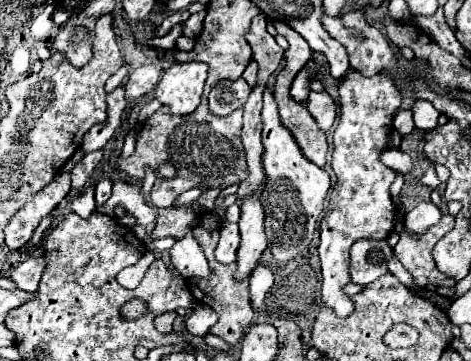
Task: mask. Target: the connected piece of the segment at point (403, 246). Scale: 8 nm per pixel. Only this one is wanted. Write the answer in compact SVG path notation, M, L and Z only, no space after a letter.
M444 214L440 218L440 222L434 224L432 228L428 228L422 236L416 236L416 234L408 232L406 228L402 228L398 232L400 240L394 246L396 258L414 276L416 284L420 288L426 288L430 292L444 294L444 296L452 296L454 282L452 282L452 278L438 272L438 268L434 264L434 258L432 258L432 248L452 228L454 228L454 216Z

